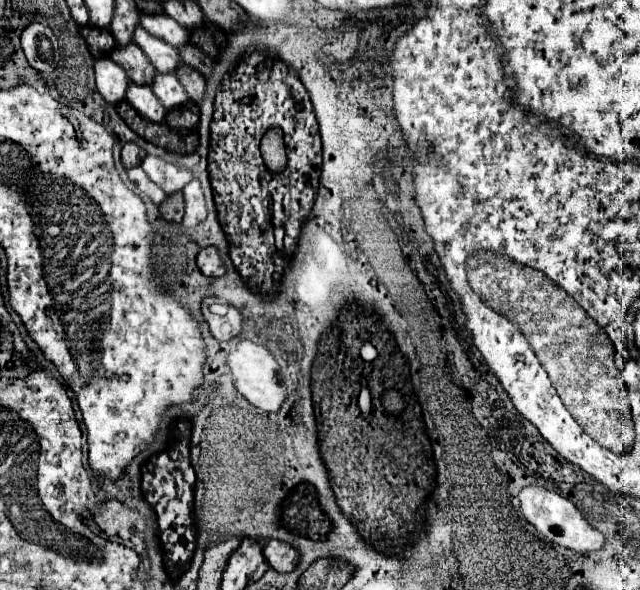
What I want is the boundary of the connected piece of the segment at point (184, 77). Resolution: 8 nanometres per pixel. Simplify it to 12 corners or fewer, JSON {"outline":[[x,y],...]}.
{"outline":[[183,65],[177,79],[197,105],[201,105],[205,77]]}

